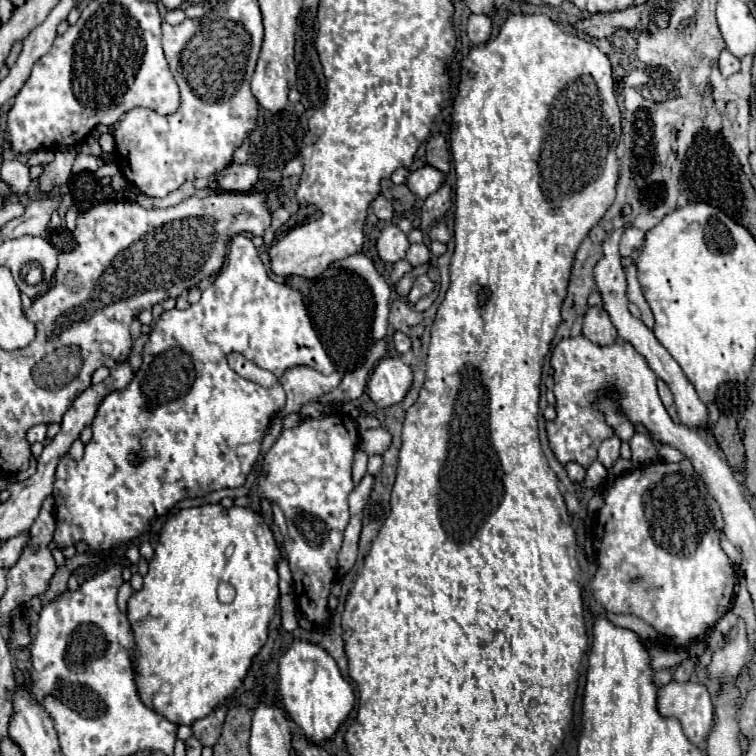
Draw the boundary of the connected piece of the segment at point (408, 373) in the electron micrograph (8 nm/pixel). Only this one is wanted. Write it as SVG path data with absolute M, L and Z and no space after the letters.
M384 357L368 383L368 395L378 407L400 403L412 385L412 369L400 357Z

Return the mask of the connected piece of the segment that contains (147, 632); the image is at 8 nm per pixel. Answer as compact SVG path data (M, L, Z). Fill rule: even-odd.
M202 505L202 507L192 507L192 509L180 509L178 513L170 515L170 519L164 523L158 543L162 547L156 547L156 551L154 551L154 557L152 557L148 573L144 577L142 589L136 591L128 599L126 615L128 615L128 621L132 625L132 633L134 633L134 681L136 681L138 695L146 707L154 709L156 713L160 713L162 717L166 717L172 723L192 725L194 721L208 717L220 703L224 703L230 695L234 695L234 691L242 685L242 681L244 681L244 677L252 665L254 655L266 643L268 623L276 613L276 603L280 597L278 573L276 573L276 565L280 561L280 549L276 547L276 539L274 539L270 527L264 523L262 515L258 515L246 507L236 507L236 505L230 509L224 509L222 505ZM220 583L230 583L236 589L236 597L230 605L220 603L216 597L216 587Z

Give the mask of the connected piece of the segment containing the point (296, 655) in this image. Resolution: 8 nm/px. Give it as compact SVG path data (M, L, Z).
M294 639L278 661L278 691L292 721L312 743L330 739L354 707L352 685L342 677L332 655L316 643Z

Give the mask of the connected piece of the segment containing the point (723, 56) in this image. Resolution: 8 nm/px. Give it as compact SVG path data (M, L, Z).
M724 49L724 51L720 53L720 73L722 73L724 77L730 77L730 75L734 75L736 71L740 71L740 59L734 57L728 49Z

